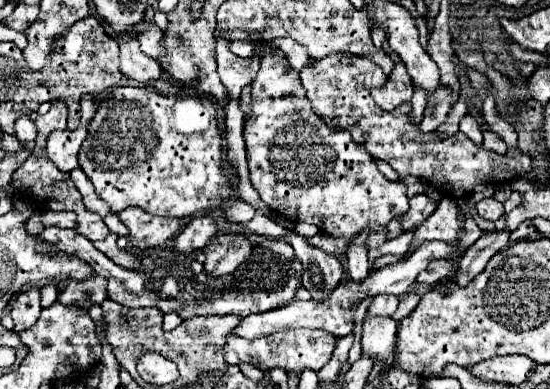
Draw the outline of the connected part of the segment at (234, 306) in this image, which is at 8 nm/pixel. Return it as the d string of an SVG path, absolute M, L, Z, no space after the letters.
M44 227L40 237L44 237L44 241L54 243L60 251L80 257L82 261L90 263L98 275L104 275L108 279L108 297L112 301L118 301L126 307L156 307L162 313L176 311L182 319L190 319L192 315L222 315L226 311L240 317L264 313L268 309L276 309L290 303L298 287L302 285L300 263L296 263L292 247L282 239L266 239L262 243L256 243L248 263L244 263L240 271L234 271L234 275L228 275L224 279L212 279L210 275L204 275L204 271L200 275L194 275L190 271L190 259L186 255L180 255L180 261L164 263L156 271L142 273L114 265L88 239L76 233L76 229Z

